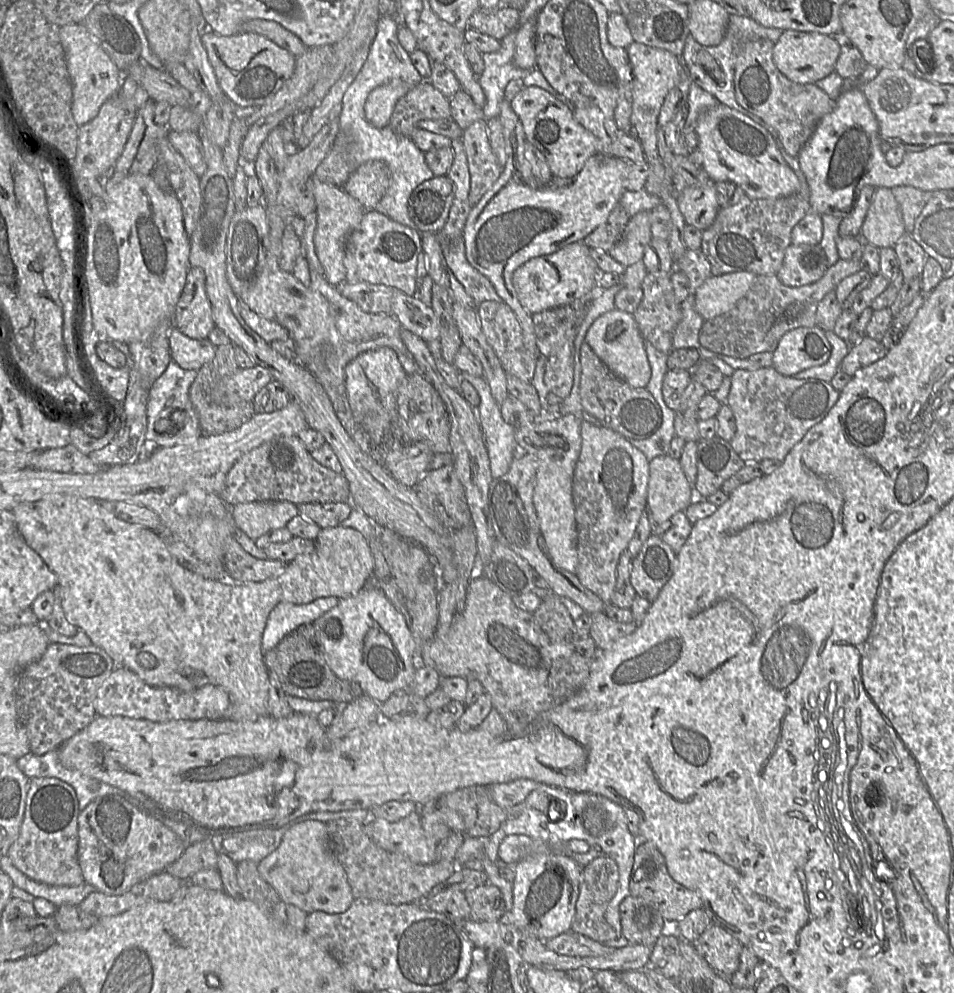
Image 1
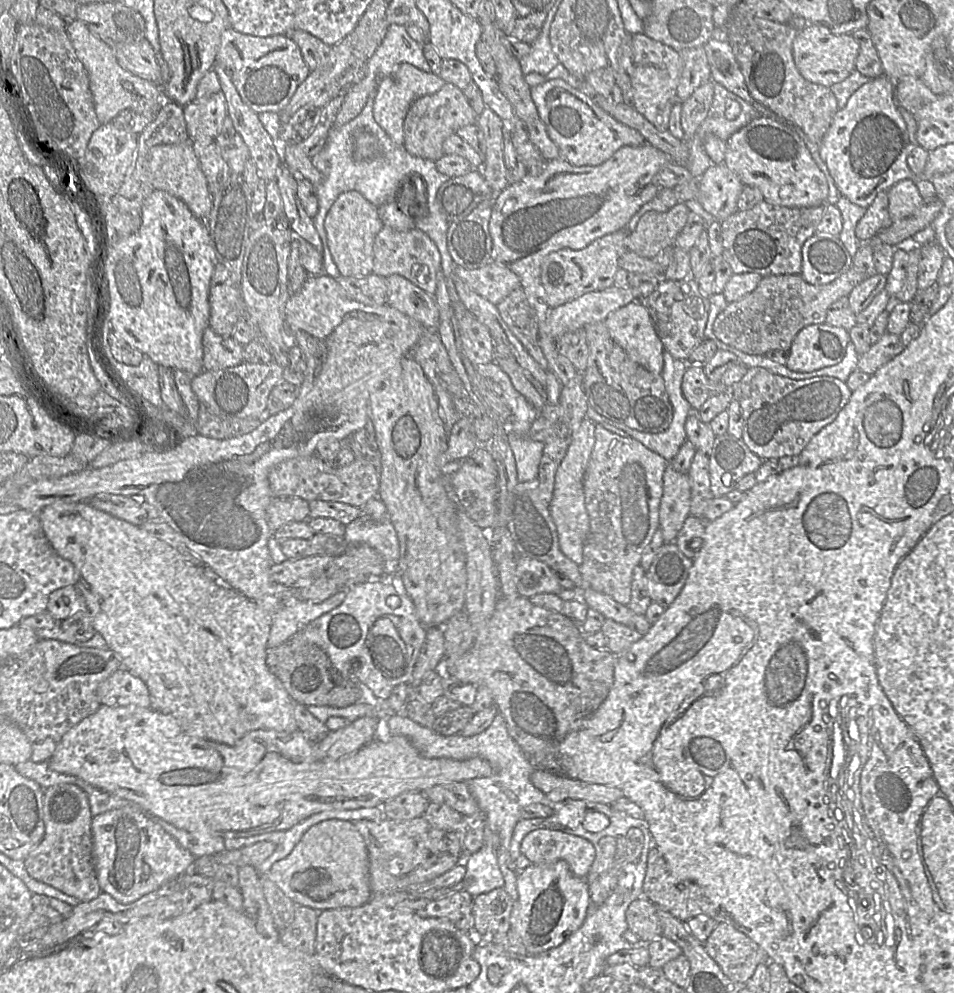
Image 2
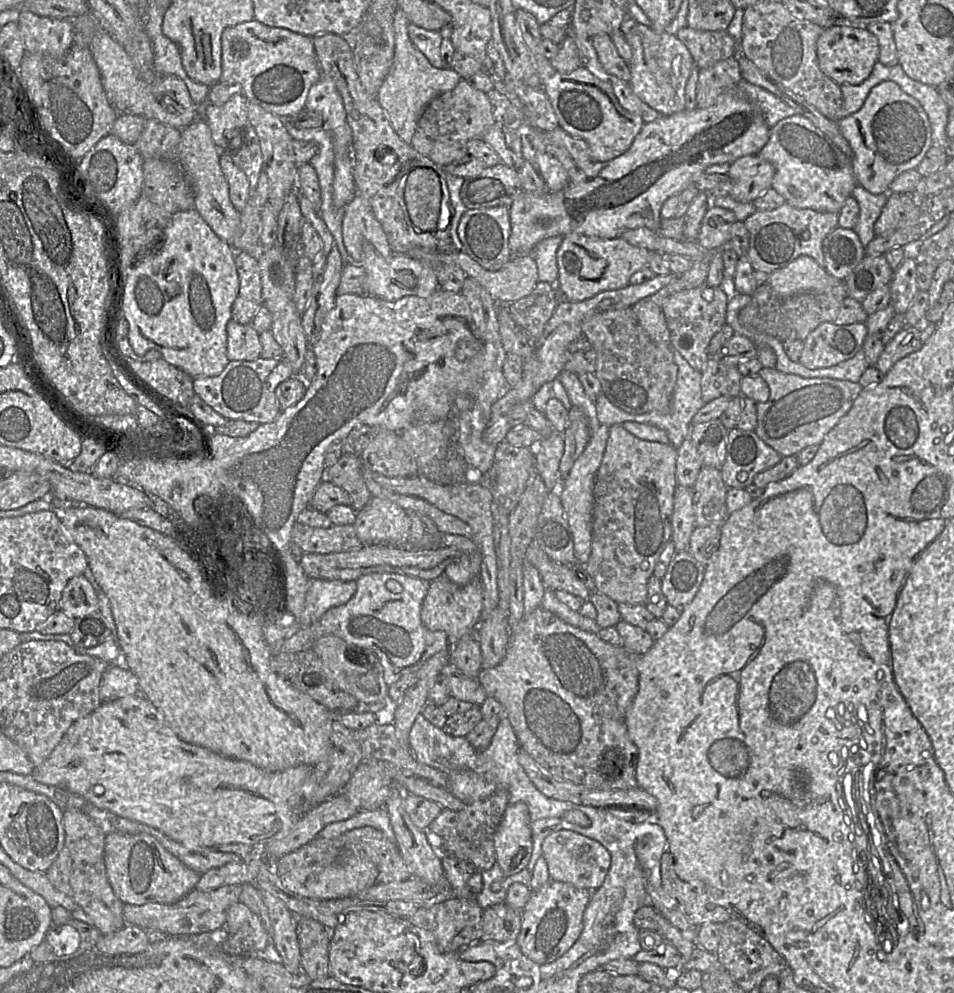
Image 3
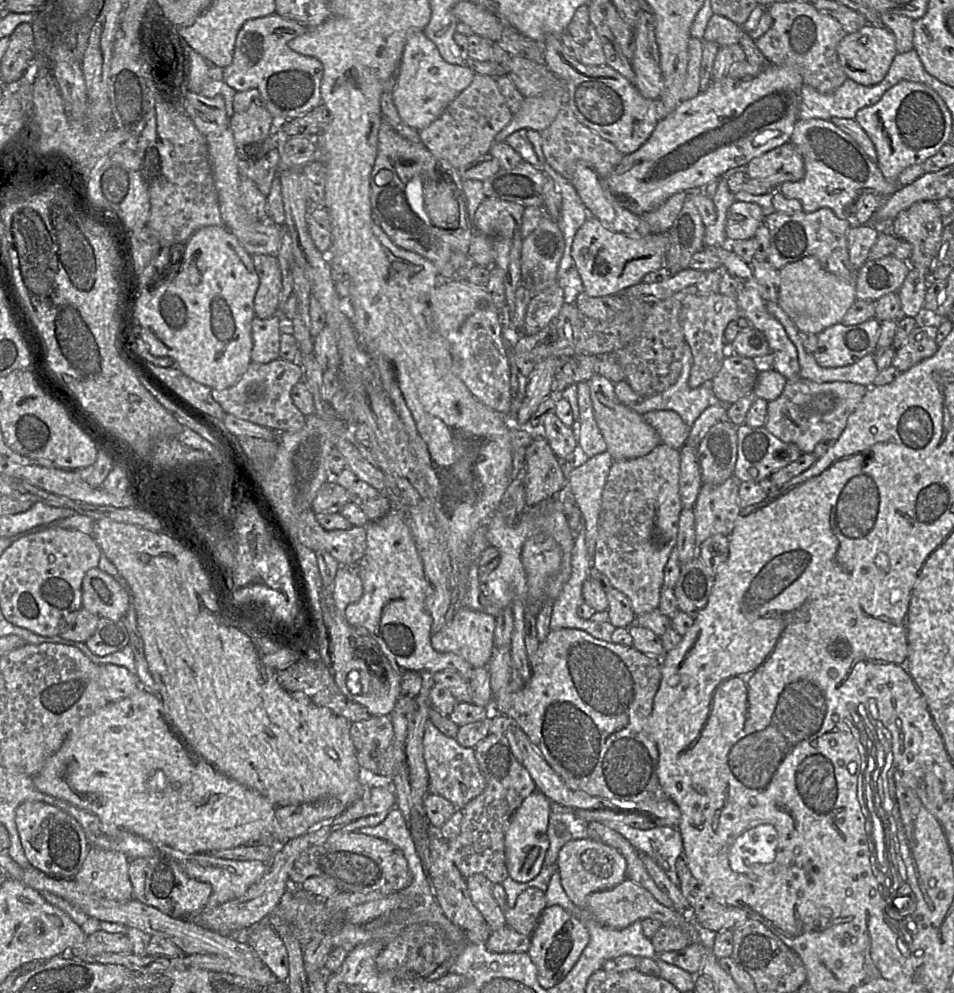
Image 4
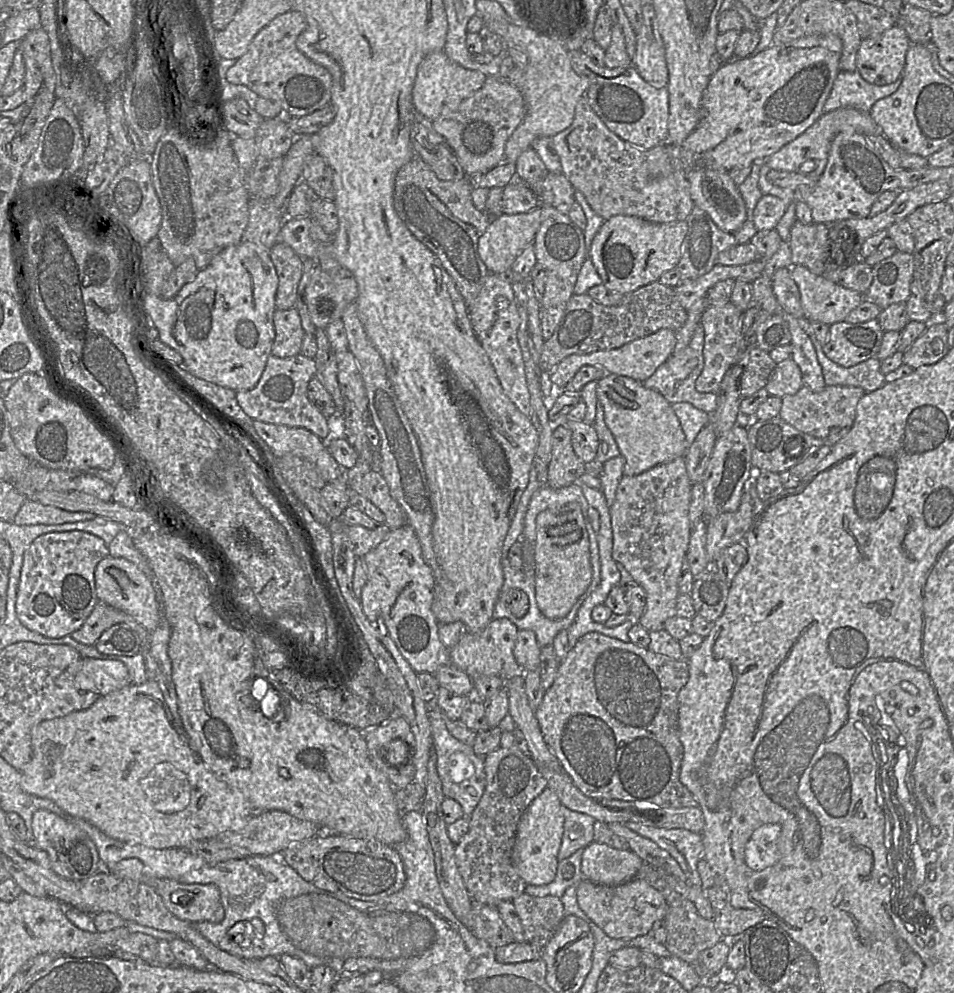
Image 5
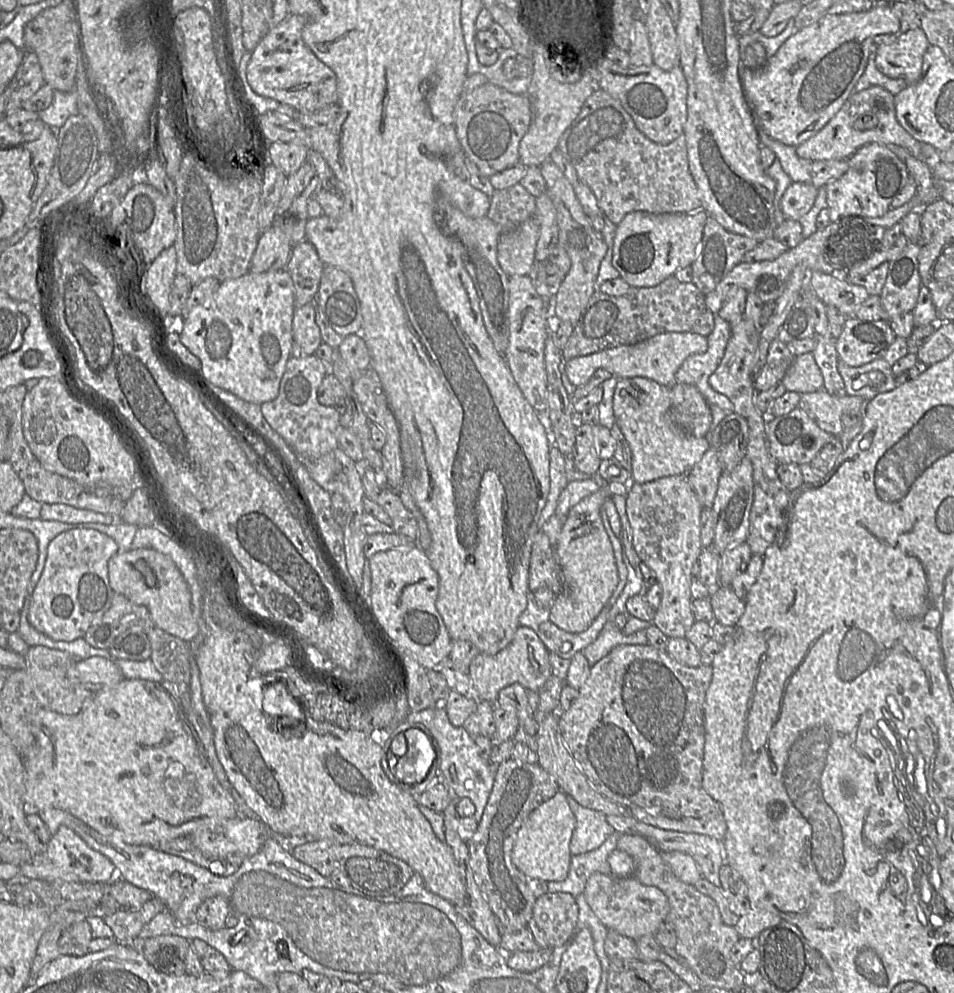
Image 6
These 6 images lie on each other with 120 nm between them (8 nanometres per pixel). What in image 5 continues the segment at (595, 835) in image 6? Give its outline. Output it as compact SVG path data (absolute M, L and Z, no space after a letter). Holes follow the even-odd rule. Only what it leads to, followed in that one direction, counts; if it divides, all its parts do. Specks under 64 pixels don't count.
M562 806L564 816L564 833L558 852L561 861L573 855L577 850L584 849L594 841L594 824L592 816L570 810Z

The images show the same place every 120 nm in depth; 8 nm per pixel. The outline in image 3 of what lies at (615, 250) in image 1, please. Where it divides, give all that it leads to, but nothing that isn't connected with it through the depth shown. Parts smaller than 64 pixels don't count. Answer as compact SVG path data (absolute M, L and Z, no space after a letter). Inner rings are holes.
M698 192L682 218L662 219L661 235L679 241L696 241L703 217L709 208L708 199L709 196L704 192Z

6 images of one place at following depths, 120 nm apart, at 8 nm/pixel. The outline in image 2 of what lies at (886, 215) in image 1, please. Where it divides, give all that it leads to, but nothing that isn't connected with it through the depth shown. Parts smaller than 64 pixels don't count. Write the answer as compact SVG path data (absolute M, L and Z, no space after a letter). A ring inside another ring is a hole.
M903 179L887 191L891 223L912 215L924 203L919 190L912 179Z

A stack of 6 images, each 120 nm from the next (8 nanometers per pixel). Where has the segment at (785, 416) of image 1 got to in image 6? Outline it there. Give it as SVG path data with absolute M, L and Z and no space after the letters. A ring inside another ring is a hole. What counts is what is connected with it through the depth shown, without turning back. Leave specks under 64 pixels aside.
M824 389L800 395L798 408L804 410L822 430L835 437L839 437L844 431L842 415L856 414L860 419L866 403L861 397L851 395L836 397Z

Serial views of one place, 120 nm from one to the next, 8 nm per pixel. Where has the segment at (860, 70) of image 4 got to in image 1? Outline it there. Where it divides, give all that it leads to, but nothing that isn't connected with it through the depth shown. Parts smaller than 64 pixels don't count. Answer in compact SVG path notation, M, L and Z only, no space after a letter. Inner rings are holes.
M785 30L774 44L773 61L789 80L800 84L814 84L834 72L840 49L838 35Z

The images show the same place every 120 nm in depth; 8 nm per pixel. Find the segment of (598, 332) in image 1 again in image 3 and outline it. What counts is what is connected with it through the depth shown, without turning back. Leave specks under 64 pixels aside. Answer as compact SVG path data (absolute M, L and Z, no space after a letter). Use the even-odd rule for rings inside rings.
M641 300L631 308L639 324L653 341L670 344L669 329L661 307L648 300Z

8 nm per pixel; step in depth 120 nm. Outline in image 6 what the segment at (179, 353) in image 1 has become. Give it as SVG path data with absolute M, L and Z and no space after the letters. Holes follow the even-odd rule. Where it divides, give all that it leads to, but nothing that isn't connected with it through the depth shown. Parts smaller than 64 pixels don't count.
M314 302L295 308L292 321L291 357L313 355L321 345L321 332L316 323L316 316L317 308Z

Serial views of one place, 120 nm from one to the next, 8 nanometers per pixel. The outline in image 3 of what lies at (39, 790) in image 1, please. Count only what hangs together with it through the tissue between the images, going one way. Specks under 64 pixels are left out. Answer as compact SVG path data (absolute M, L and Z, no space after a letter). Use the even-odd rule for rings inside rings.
M63 810L64 847L45 871L51 881L72 897L103 935L112 934L127 923L123 918L124 903L114 893L106 873L104 848L106 835L81 810Z

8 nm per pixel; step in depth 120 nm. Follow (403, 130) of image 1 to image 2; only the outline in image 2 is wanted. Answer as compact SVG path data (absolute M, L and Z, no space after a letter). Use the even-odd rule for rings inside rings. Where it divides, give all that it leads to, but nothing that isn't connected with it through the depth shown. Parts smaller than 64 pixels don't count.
M446 83L434 94L417 99L410 106L404 120L404 147L412 155L437 161L445 153L443 143L451 135L467 125L476 124L478 115L475 113L463 90Z

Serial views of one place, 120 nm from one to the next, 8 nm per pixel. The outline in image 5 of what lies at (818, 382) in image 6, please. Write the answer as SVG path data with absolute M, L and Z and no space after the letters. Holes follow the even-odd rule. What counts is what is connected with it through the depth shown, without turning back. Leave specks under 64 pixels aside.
M791 359L779 362L773 369L765 389L770 396L784 397L796 394L804 386L799 366Z

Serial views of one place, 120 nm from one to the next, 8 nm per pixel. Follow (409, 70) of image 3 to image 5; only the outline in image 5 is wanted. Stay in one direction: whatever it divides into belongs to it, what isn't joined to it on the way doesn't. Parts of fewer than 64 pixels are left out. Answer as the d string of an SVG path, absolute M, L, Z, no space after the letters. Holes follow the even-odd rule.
M444 51L432 52L420 63L412 89L412 101L416 111L433 122L439 116L457 108L464 99L477 92L487 76L479 71L467 69L452 61Z

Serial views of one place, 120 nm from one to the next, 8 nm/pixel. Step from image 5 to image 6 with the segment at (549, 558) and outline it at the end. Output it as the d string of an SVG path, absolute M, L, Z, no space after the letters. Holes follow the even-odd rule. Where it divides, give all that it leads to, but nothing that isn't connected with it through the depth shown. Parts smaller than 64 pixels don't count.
M606 487L581 500L564 518L556 539L555 553L561 568L565 590L549 608L550 621L569 633L586 631L611 601L619 582L612 541L601 517L601 505L611 496Z

